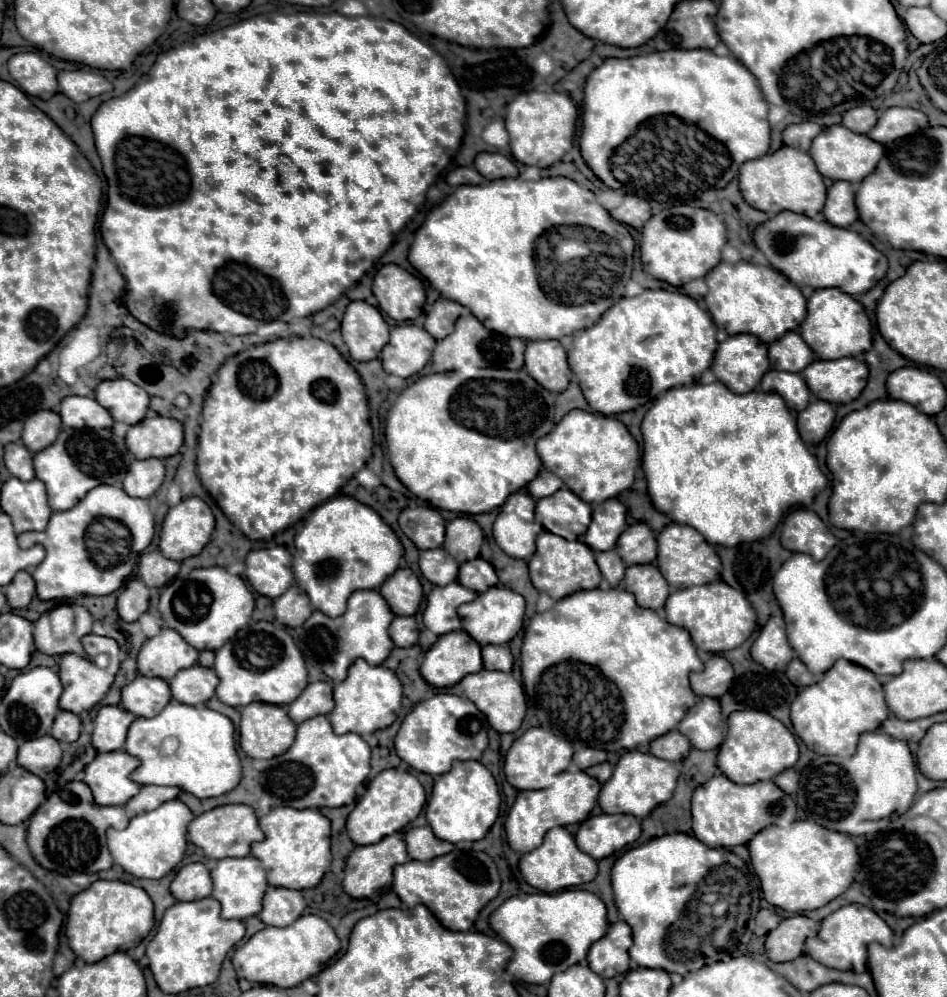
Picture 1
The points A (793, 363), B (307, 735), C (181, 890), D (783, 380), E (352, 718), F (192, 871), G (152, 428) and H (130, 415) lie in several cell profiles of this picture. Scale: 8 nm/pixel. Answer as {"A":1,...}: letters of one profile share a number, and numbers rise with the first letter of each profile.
{"A":1,"B":2,"C":3,"D":4,"E":5,"F":3,"G":6,"H":7}

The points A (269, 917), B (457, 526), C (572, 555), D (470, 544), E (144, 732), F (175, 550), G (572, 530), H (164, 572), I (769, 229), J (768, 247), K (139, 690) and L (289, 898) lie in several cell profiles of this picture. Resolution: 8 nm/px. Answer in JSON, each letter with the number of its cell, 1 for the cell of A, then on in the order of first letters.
{"A":1,"B":2,"C":3,"D":2,"E":4,"F":5,"G":6,"H":7,"I":8,"J":8,"K":9,"L":1}

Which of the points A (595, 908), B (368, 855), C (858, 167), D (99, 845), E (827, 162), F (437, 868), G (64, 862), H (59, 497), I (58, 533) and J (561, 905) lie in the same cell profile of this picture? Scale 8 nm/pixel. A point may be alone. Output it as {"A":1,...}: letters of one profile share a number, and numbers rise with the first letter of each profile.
{"A":1,"B":2,"C":3,"D":4,"E":3,"F":5,"G":4,"H":6,"I":7,"J":1}

